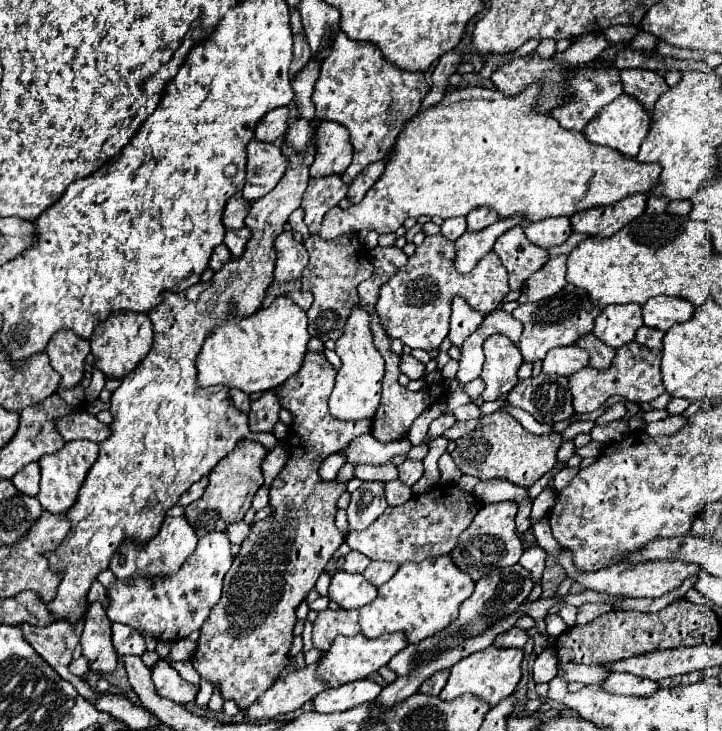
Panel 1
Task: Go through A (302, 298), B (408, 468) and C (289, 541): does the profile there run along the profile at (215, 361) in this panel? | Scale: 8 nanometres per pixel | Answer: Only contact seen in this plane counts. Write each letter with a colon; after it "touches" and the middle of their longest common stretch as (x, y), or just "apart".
A: touches (295, 304)
B: apart
C: touches (295, 372)

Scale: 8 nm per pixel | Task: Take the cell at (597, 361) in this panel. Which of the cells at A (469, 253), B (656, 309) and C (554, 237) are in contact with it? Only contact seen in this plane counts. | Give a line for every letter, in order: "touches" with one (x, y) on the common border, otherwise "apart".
A: apart
B: apart
C: apart

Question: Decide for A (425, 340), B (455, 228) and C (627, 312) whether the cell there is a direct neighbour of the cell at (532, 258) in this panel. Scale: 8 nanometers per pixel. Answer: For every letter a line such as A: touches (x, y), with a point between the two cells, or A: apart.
A: touches (504, 266)
B: apart
C: apart

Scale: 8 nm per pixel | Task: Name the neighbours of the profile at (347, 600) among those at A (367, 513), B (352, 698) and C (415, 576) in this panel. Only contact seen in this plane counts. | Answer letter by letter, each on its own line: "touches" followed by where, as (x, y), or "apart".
A: apart
B: apart
C: touches (372, 601)

